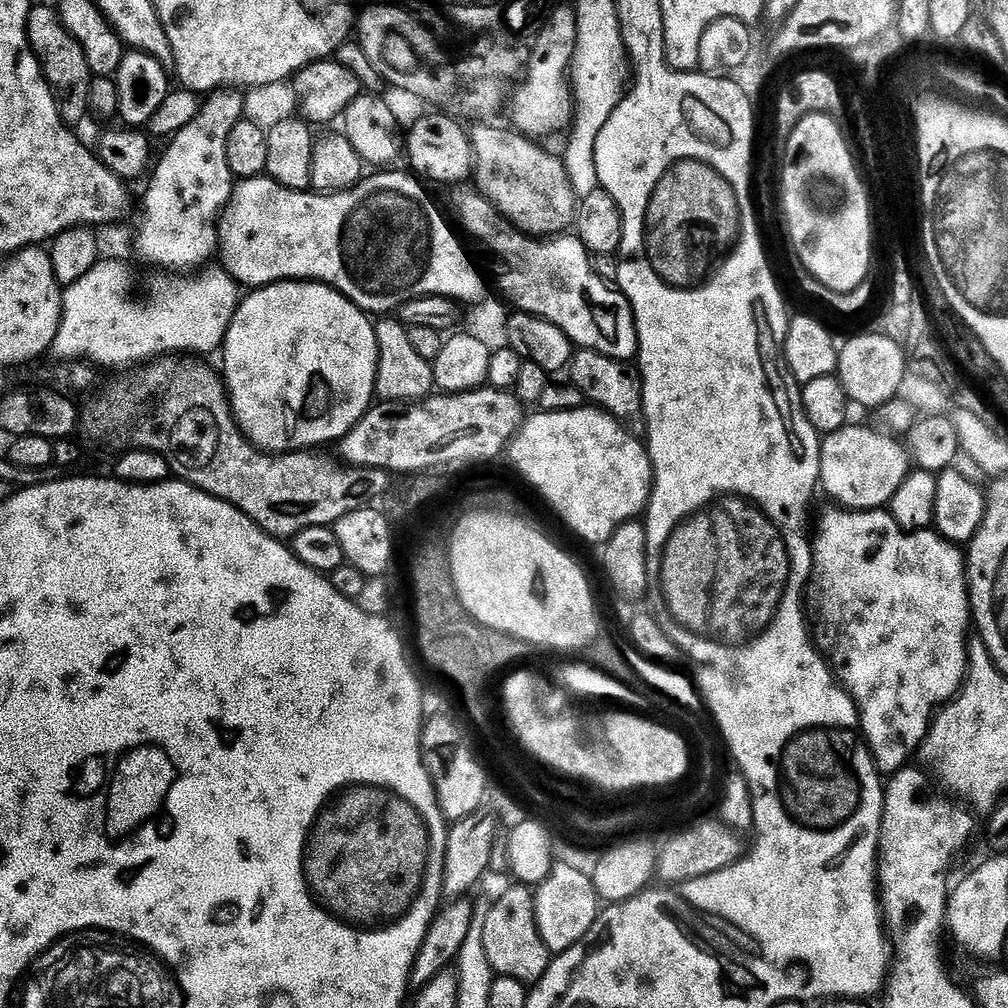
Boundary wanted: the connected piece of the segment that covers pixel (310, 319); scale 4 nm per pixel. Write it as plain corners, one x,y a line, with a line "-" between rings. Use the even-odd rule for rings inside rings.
279,280
276,284
266,284
263,288
258,288
249,291
247,295
241,299
239,308
236,309
234,318
230,322
228,327
228,333
224,339
222,345
222,353
224,352
224,368
222,367
222,376
226,381
226,387
228,390
228,395
232,401
232,411
236,413
236,421
240,423
240,429
244,432
245,436
256,445
257,448
264,449
265,452
275,452
277,454
282,452
298,452
301,450
312,450
317,446
324,446
320,444
328,444
333,440
333,442
339,442
347,436
348,432
355,424
361,420
362,417
368,413
369,408
373,407
374,397
376,393
376,372
379,370
379,340
376,337
376,324
370,319
369,313
365,312
363,308
353,304
352,301
347,300
342,293
337,292
334,288
329,288
327,284
321,284
319,282
309,282
306,280

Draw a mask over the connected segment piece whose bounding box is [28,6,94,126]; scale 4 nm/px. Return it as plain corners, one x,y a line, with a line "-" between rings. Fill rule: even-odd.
33,7
28,16
28,41
32,52
40,59
40,69
52,89
52,98
58,106
60,117
69,126
77,126
84,119
89,119
88,99
93,82
92,71
86,62
86,54
77,40
69,34
60,20
60,13
55,7

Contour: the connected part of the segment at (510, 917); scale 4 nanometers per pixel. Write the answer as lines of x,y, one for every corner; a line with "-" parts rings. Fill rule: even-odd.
515,886
496,900
496,905
483,917
486,926
484,949
496,976
509,976
526,986
535,985
546,974
554,959
536,925
536,897
528,886

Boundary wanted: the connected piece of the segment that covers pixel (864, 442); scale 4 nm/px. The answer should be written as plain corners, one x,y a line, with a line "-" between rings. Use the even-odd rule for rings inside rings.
845,426
823,437
820,446
820,484
837,505
853,510
880,510
891,505
894,494
910,473
910,452
884,432

